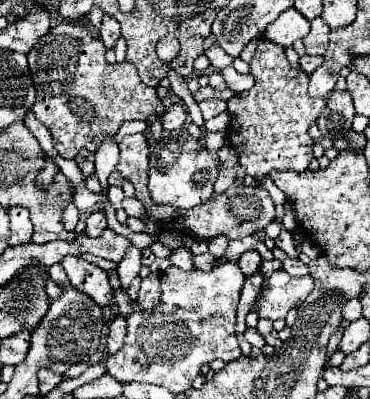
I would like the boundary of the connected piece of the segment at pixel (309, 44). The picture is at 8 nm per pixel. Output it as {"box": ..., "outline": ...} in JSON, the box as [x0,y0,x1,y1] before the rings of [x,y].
{"box":[304,17,330,55],"outline":[[[322,17],[310,21],[310,33],[304,37],[304,47],[310,55],[324,55],[328,47],[328,33],[330,27],[324,23]]]}

